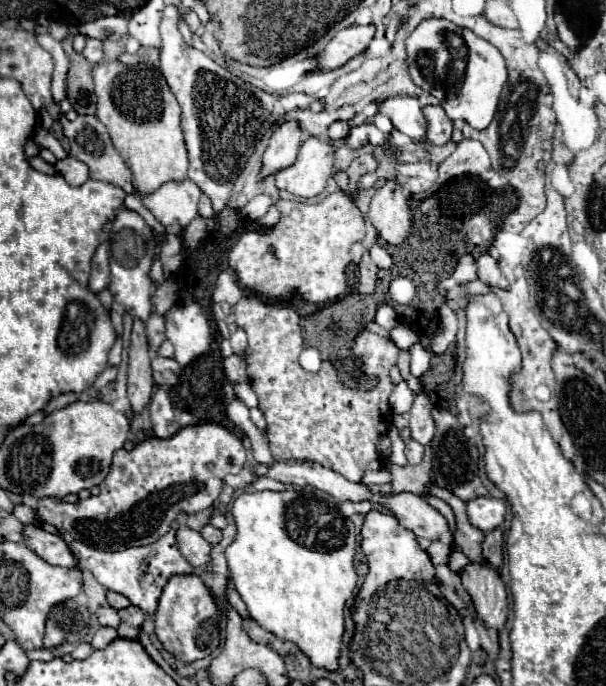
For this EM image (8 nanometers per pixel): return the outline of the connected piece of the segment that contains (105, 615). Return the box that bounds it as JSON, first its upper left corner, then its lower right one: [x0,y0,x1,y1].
[98,607,120,629]

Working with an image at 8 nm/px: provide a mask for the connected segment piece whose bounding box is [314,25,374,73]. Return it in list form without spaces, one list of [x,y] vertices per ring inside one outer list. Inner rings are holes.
[[[374,25],[364,27],[348,27],[334,35],[334,39],[324,47],[322,55],[316,57],[314,73],[318,71],[334,71],[346,65],[352,57],[366,51],[370,39],[374,37]]]

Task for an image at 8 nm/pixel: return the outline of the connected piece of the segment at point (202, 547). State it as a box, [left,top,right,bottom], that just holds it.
[176,525,210,567]

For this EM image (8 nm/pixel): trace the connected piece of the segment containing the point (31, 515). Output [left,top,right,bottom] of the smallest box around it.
[14,505,40,523]

